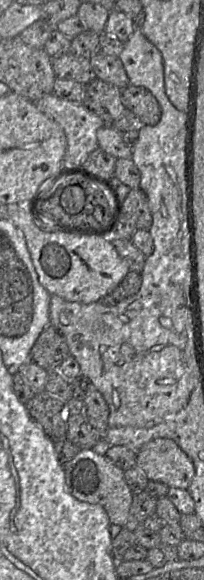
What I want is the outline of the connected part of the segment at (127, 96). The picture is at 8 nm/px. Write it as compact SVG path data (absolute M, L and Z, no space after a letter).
M128 85L121 90L122 102L141 125L156 125L161 117L160 106L150 91L143 87Z

